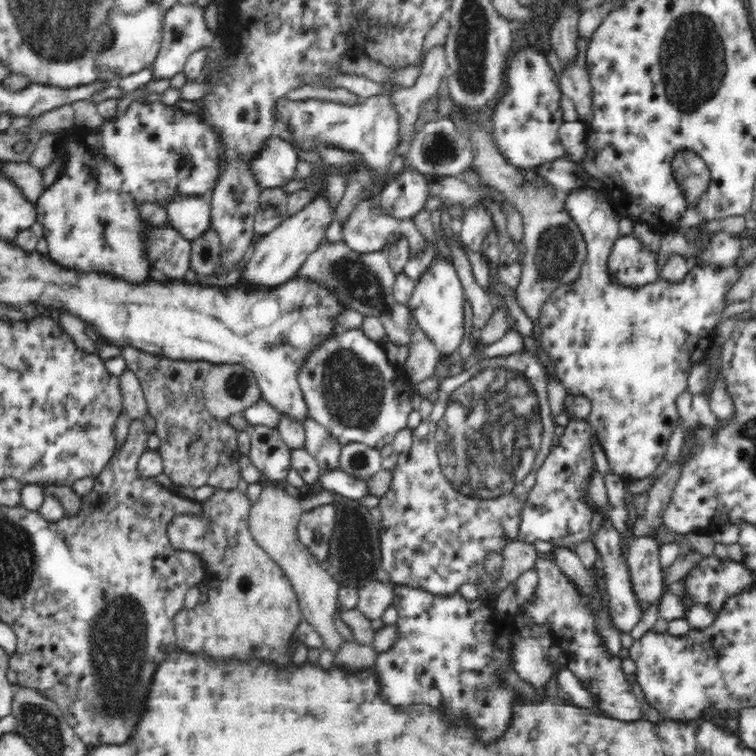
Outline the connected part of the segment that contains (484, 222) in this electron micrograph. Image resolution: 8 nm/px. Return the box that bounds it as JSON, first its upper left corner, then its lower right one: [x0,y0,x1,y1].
[459,207,494,252]

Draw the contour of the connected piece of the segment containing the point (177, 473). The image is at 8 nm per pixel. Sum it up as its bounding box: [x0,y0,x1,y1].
[121,347,241,490]

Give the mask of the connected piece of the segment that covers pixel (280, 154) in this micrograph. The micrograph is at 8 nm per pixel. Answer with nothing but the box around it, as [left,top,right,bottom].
[249,136,298,190]

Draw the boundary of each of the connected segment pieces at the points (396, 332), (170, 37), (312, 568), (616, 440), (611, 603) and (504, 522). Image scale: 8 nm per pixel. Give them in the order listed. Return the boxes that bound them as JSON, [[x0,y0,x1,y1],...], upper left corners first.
[[296,239,412,348],[150,4,220,79],[249,488,343,654],[539,170,741,482],[589,499,643,633],[380,351,555,595]]

